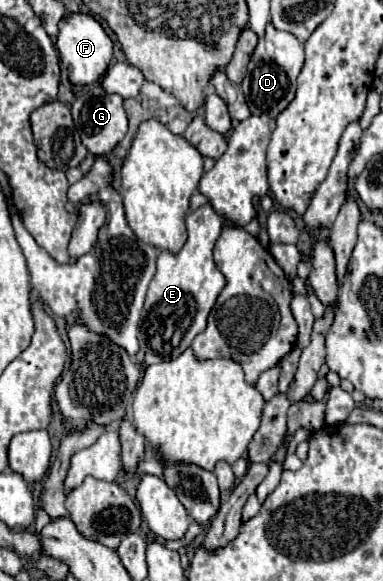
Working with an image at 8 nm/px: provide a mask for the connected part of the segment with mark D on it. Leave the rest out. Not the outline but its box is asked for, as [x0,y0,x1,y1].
[242,24,304,118]

